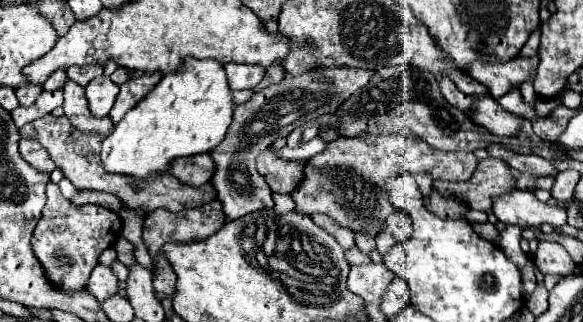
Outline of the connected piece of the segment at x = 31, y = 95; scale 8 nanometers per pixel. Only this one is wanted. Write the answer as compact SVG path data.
M24 86L24 88L18 88L16 90L16 96L20 100L20 106L32 106L36 102L36 98L40 96L42 88L40 86Z

